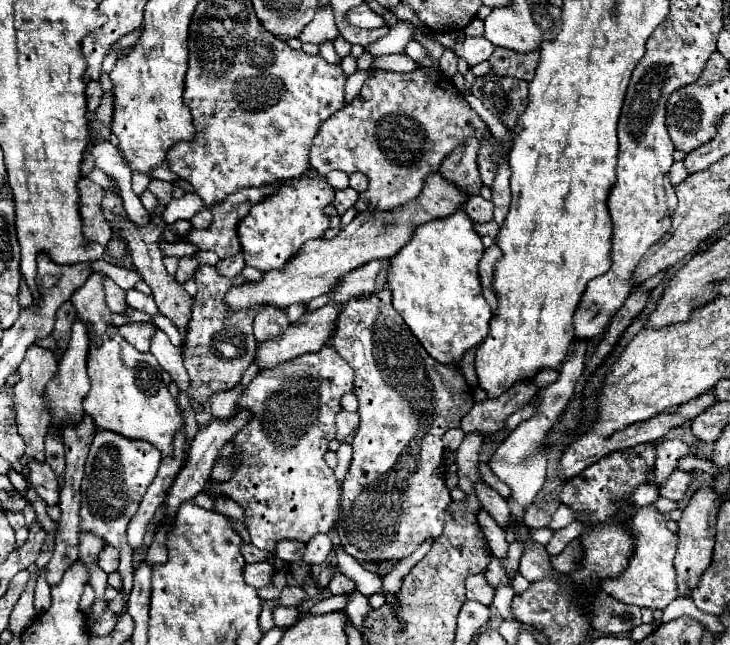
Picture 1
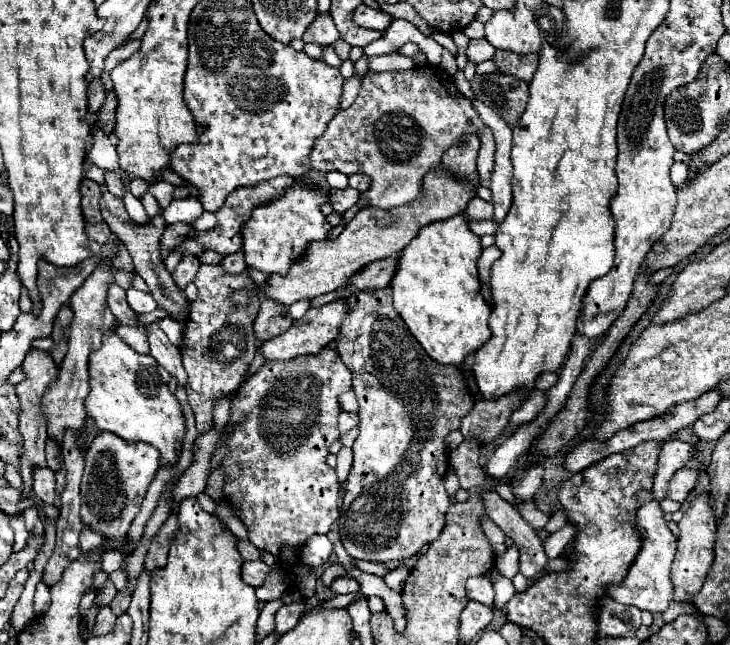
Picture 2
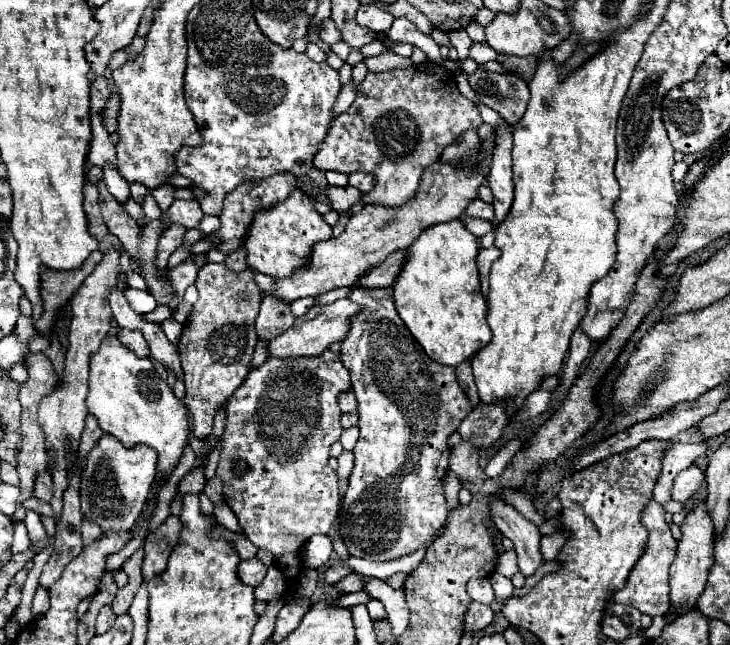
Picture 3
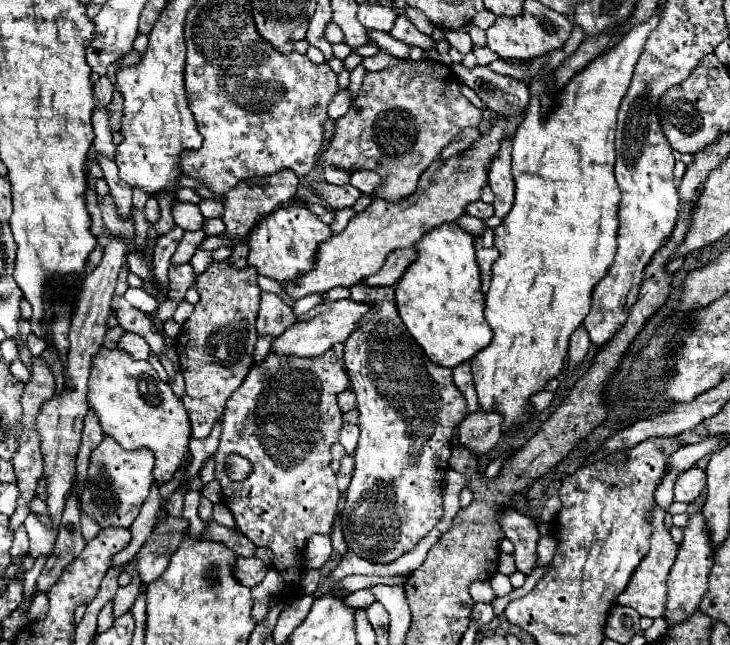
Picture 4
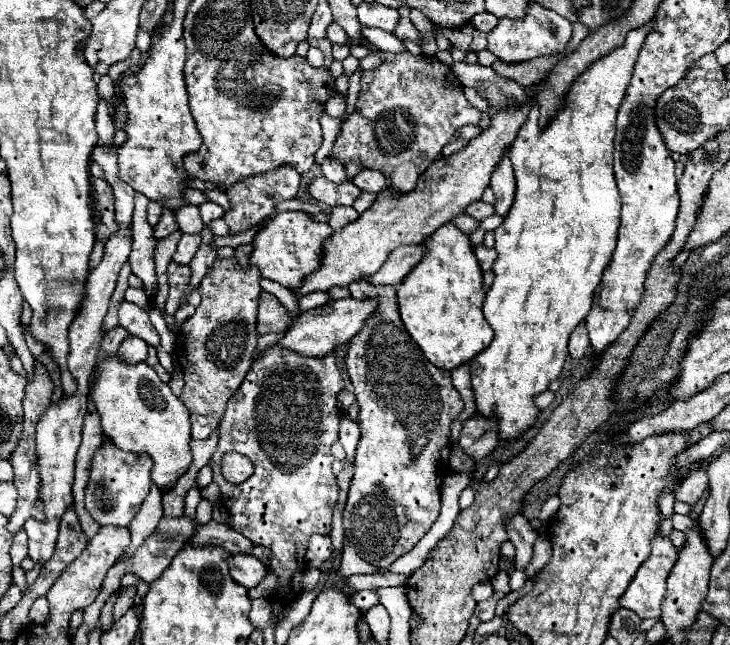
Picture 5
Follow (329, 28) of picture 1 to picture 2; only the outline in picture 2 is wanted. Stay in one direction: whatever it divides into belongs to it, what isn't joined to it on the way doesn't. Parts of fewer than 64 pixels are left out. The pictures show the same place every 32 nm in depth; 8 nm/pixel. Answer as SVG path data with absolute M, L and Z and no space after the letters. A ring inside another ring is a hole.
M330 12L318 14L302 36L304 42L314 42L314 44L320 44L320 46L332 44L334 38L340 38L340 34L336 32L336 26L334 26L334 20L332 20Z

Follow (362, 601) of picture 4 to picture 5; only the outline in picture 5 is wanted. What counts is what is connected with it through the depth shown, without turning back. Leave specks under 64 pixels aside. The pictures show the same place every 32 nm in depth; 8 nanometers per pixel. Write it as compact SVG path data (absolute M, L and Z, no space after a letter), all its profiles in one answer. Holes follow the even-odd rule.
M362 590L362 592L356 592L354 596L350 596L350 602L360 608L362 612L366 612L370 606L378 604L378 596L374 590Z

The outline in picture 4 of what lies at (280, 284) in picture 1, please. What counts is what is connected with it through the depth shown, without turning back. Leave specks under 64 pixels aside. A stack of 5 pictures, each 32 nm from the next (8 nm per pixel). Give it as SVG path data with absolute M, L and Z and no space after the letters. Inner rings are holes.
M500 116L492 124L492 130L476 140L472 150L450 160L434 160L434 164L430 164L428 170L422 172L416 196L412 196L412 200L404 200L404 204L384 204L384 200L376 200L366 206L366 210L362 210L348 222L342 234L332 236L318 246L314 268L310 272L300 274L294 284L282 282L284 292L292 300L298 300L308 294L324 294L336 286L350 288L352 284L364 280L364 276L370 276L370 272L376 272L384 264L386 256L396 248L410 248L424 232L444 222L458 220L464 214L466 206L480 198L480 188L488 182L488 168L494 154L498 152L500 140L504 136L512 138L516 132L514 128L520 124L520 120L522 116L518 116L516 120L504 120L504 116Z

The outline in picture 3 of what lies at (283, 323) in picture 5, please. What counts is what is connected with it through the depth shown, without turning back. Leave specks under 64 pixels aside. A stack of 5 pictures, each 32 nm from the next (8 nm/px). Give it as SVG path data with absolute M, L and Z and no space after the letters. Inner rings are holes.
M264 294L262 306L256 318L256 334L260 340L272 340L274 336L280 336L280 332L286 332L294 324L294 316L290 312L288 304L280 304L274 296Z

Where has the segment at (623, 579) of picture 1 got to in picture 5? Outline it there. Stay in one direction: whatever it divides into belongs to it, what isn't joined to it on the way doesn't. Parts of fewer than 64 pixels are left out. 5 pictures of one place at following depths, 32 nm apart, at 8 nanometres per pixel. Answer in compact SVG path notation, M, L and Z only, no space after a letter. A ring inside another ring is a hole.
M658 514L658 518L660 518L660 522L658 522L658 532L656 532L656 536L652 540L652 552L642 562L642 566L638 568L638 572L632 578L628 590L620 596L620 606L634 610L640 618L660 618L660 614L662 614L662 600L666 596L666 578L668 578L676 558L678 558L678 552L676 552L672 540L668 536L664 536L662 530L660 530L660 524L662 524L664 516Z

